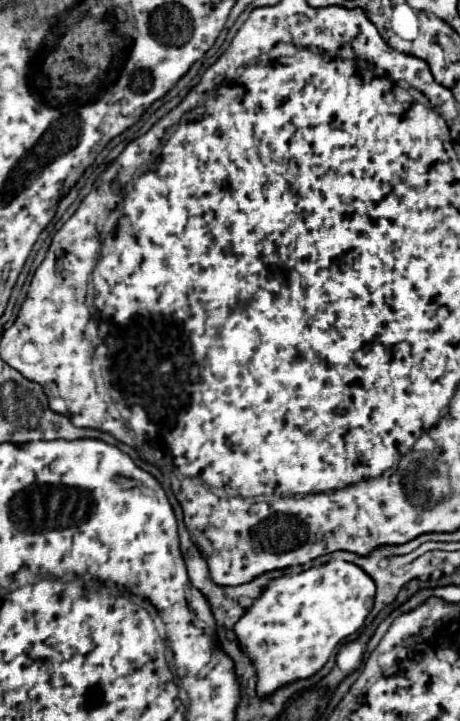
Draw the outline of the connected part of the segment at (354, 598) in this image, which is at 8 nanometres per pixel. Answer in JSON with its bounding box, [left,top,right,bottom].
[234,560,374,698]

